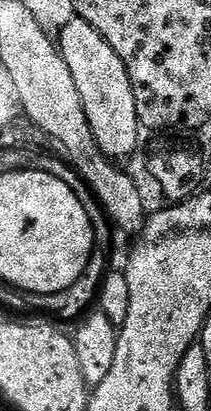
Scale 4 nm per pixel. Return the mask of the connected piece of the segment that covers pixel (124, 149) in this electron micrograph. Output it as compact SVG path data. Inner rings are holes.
M78 17L61 31L57 46L71 71L75 87L78 88L80 102L83 103L88 125L95 135L96 145L112 161L131 156L139 143L141 124L138 112L135 111L134 88L131 87L126 65L99 31L95 31L89 23Z

